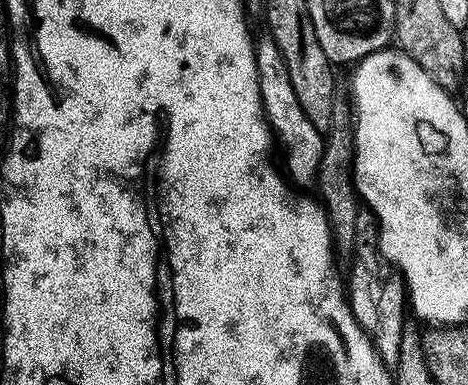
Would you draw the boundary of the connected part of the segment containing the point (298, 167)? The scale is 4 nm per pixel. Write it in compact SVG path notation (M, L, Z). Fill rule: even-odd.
M276 52L256 53L258 65L258 91L262 97L262 107L266 113L266 122L282 146L286 149L285 169L295 174L302 182L313 183L323 165L322 153L326 146L322 143L323 131L314 127L312 120L304 116L304 108L300 108L300 100L296 100L296 88L292 88L292 79L288 76L288 64L284 64L284 56ZM322 162L322 163L321 163Z

